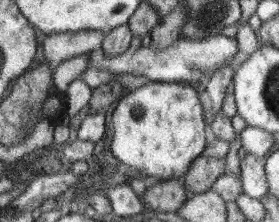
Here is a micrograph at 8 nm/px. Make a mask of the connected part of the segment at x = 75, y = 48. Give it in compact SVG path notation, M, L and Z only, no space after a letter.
M82 30L77 32L56 32L49 34L43 41L43 55L53 64L53 76L57 66L76 56L100 51L104 32Z

